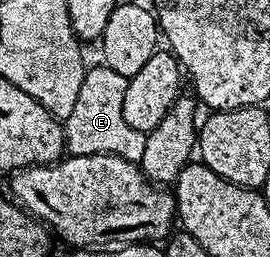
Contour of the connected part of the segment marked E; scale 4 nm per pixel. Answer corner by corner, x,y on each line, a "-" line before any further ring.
105,62
87,67
84,82
80,82
80,94
72,114
64,122
66,152
71,156
88,154
112,154
125,160
141,162
144,158
146,133
132,130
124,118
124,90
128,77
116,74

